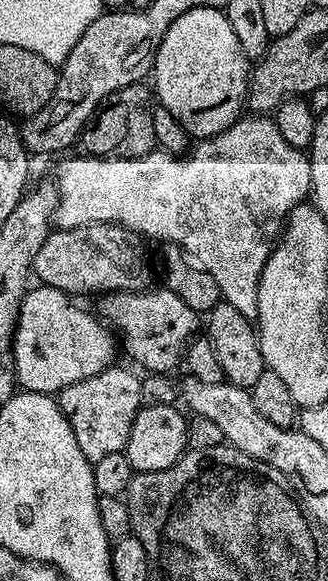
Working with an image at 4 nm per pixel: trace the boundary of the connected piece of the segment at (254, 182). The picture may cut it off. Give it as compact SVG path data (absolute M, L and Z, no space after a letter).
M261 113L248 117L250 119L238 118L223 133L200 140L197 148L192 148L193 155L178 157L168 151L154 149L142 159L80 157L63 160L55 174L59 193L56 226L120 223L142 236L166 239L166 244L181 248L186 256L195 260L196 266L215 277L215 285L219 285L224 302L235 305L235 309L250 321L256 320L263 265L267 265L267 257L281 238L289 214L296 211L300 203L306 202L310 194L311 165L302 148L287 145L272 118Z

